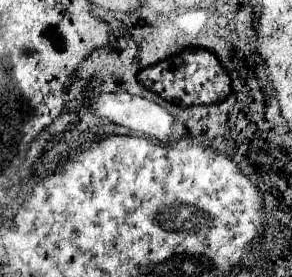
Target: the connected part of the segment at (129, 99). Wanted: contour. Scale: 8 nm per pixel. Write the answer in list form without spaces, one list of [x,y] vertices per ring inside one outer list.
[[[130,93],[100,95],[94,103],[94,113],[162,143],[168,143],[174,135],[174,117],[164,107]]]

